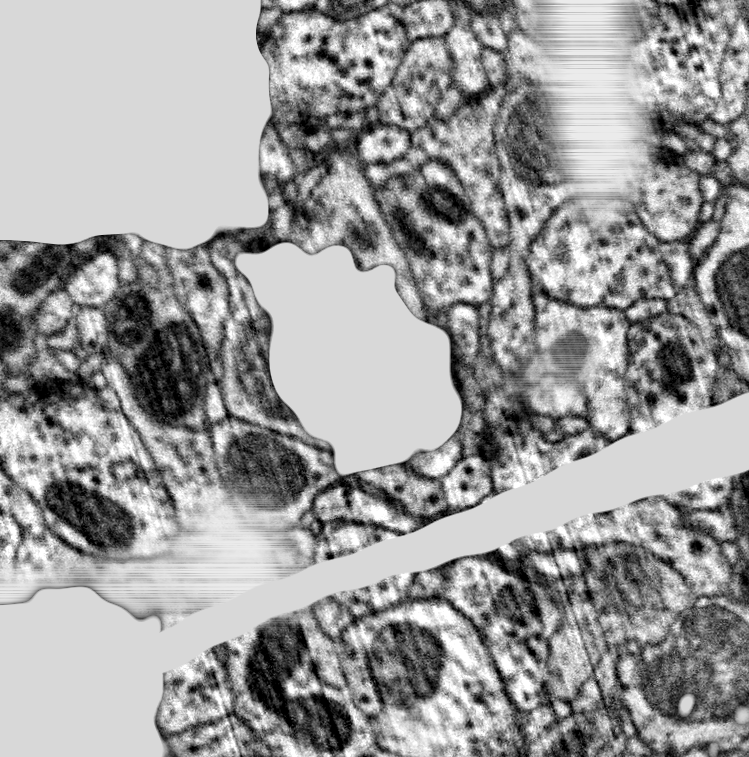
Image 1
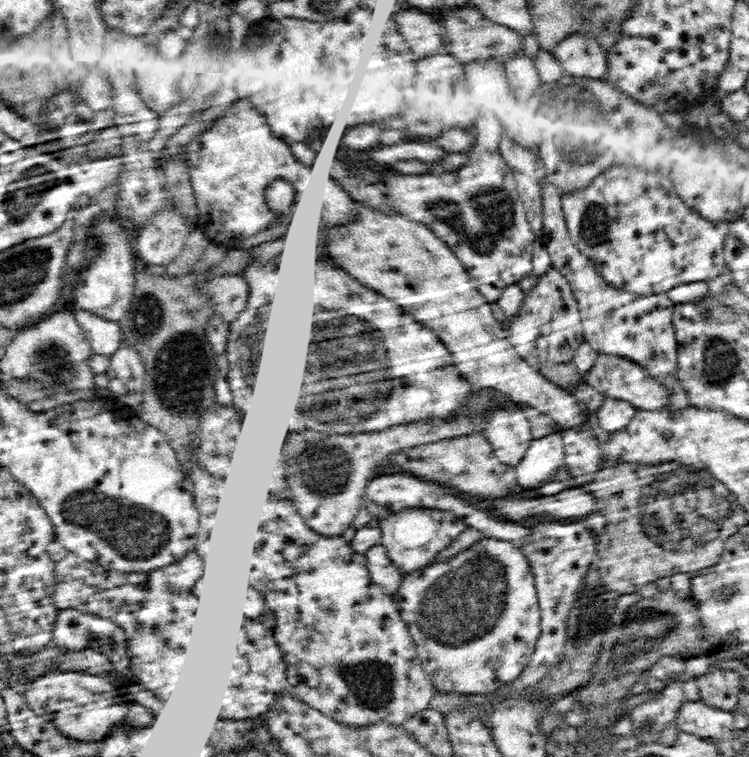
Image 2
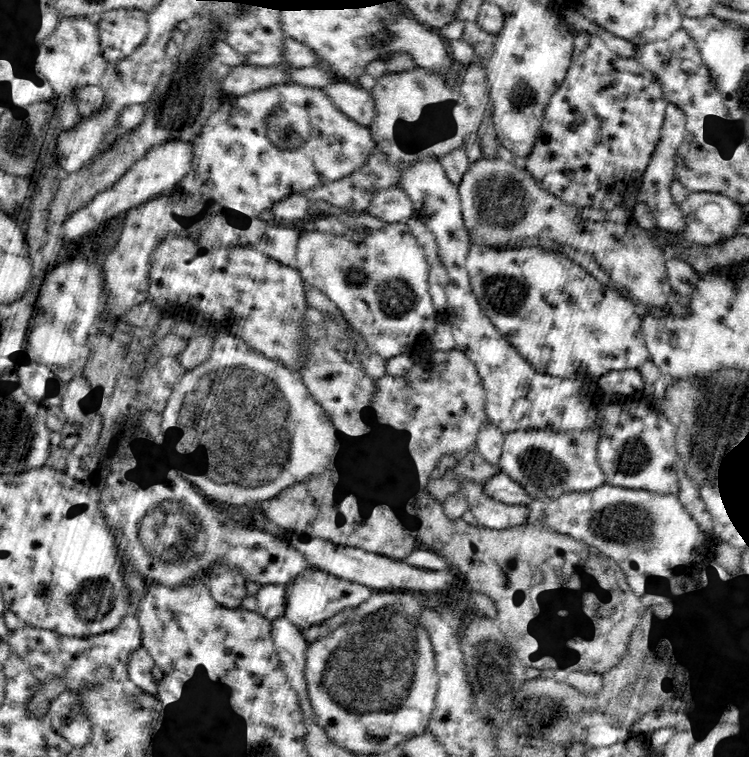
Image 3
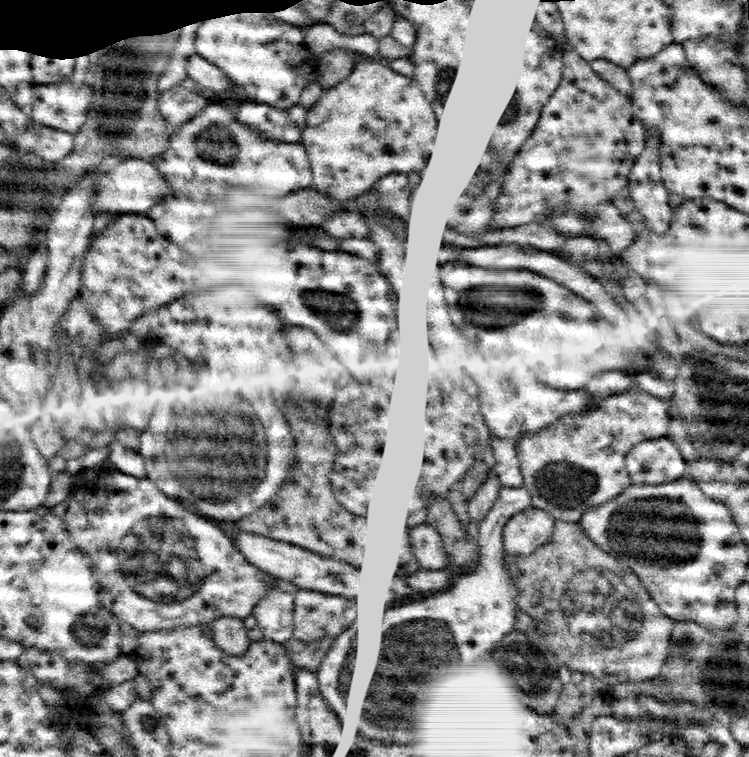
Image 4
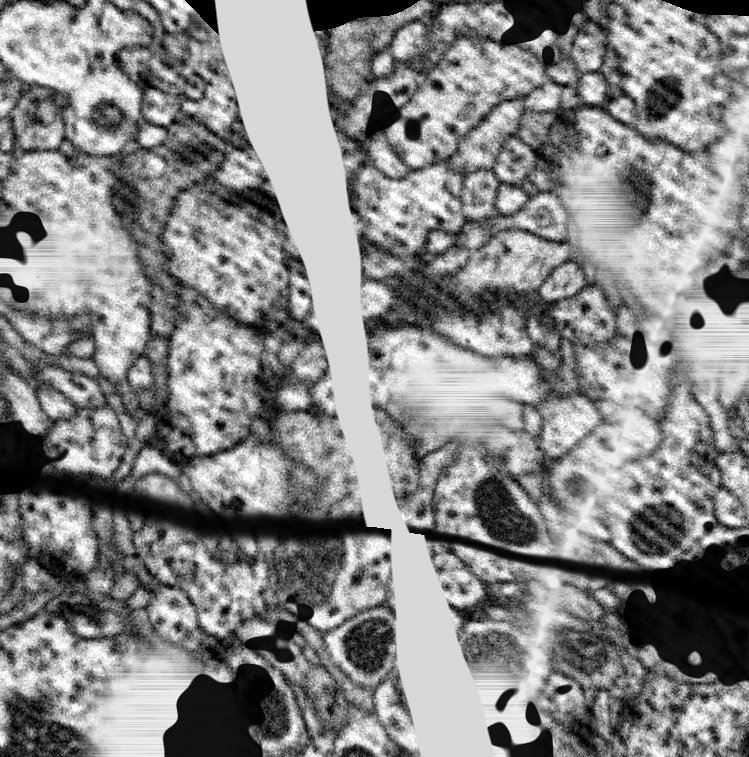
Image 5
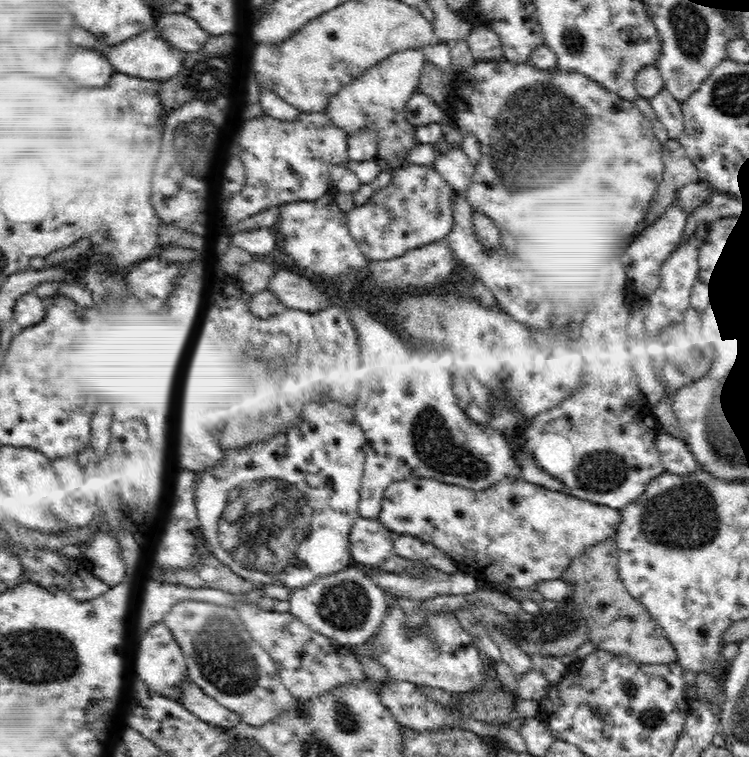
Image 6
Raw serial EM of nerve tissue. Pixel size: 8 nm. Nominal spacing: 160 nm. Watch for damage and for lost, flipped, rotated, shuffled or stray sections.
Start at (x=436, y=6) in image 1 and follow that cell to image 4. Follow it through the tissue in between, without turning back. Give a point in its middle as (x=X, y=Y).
(x=259, y=117)

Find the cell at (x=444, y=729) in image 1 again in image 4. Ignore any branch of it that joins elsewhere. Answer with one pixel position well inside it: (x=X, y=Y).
(x=399, y=683)

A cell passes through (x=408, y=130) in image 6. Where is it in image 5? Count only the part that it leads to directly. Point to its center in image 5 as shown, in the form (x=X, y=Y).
(x=480, y=149)

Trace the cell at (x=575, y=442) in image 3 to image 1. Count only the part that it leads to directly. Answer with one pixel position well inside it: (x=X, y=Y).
(x=551, y=395)

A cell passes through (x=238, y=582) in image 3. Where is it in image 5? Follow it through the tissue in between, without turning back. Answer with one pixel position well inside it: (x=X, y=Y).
(x=332, y=706)

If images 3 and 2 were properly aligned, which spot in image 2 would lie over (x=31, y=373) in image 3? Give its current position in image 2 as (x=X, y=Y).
(x=79, y=312)

